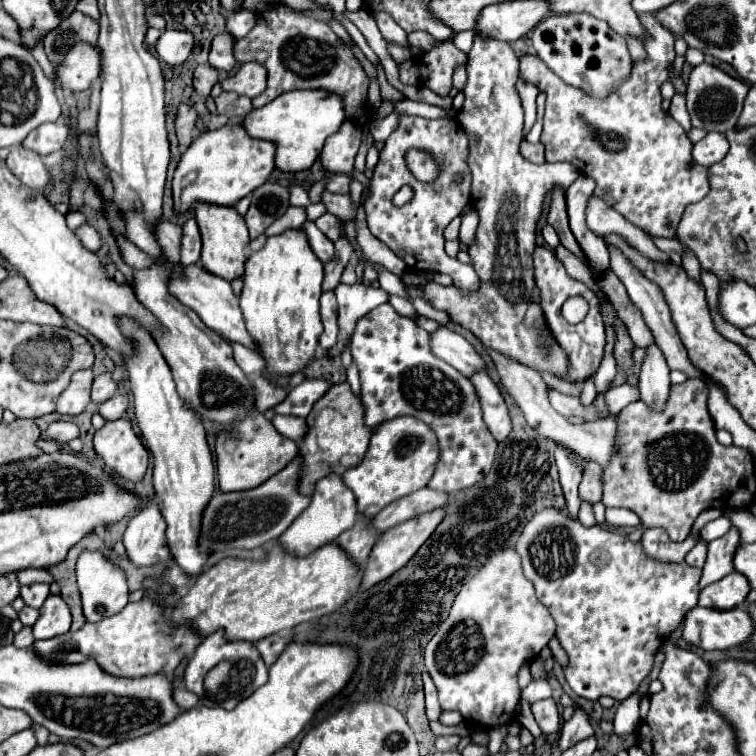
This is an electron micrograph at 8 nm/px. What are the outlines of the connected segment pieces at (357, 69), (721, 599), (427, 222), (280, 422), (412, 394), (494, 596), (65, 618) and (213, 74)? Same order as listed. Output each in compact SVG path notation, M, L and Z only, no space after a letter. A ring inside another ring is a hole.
M288 7L260 13L254 29L234 43L234 57L236 61L256 61L268 69L266 91L252 99L256 109L292 89L328 89L344 99L346 115L352 119L368 95L368 77L352 49L326 23L298 17Z
M732 571L724 579L704 587L700 591L700 607L710 609L734 609L746 601L750 593L750 583L738 571Z
M400 115L398 127L384 141L380 151L380 161L374 167L368 197L362 207L366 211L366 223L374 237L384 241L406 265L408 271L436 271L446 273L454 279L456 287L472 291L478 287L478 275L472 265L464 265L458 259L452 259L444 251L444 227L460 215L462 207L470 201L470 171L466 167L468 155L468 139L464 131L460 133L460 125L454 119L426 119L420 115ZM408 147L420 147L436 155L438 161L444 163L440 177L434 183L420 183L410 177L404 165L404 153ZM460 177L460 181L456 181ZM402 185L412 185L414 199L404 207L394 207L392 197Z
M276 415L272 423L278 433L286 435L288 439L294 439L296 443L300 443L300 439L304 439L304 431L308 431L308 425L304 423L304 419L296 415Z
M384 303L356 323L356 331L352 333L352 357L360 369L368 427L400 415L412 415L428 423L438 435L440 461L428 483L432 489L452 493L484 479L494 463L498 443L482 421L482 409L470 379L430 353L428 333L424 329Z
M514 549L498 551L488 557L484 567L460 589L448 619L438 627L438 633L428 641L424 663L438 689L444 711L458 711L466 721L498 727L512 723L520 703L520 687L516 673L524 661L532 661L554 635L554 619L538 601L532 583L524 577L520 557Z
M48 595L44 605L40 607L40 619L36 621L34 629L34 639L52 639L56 635L64 635L70 631L72 623L72 613L68 611L68 605L60 595Z
M202 63L194 69L194 89L198 95L202 95L204 99L210 95L214 83L218 81L218 71L212 69L212 65Z

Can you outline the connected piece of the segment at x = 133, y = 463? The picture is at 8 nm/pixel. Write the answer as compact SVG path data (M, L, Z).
M128 419L106 421L94 435L94 449L114 473L138 481L148 469L148 451Z

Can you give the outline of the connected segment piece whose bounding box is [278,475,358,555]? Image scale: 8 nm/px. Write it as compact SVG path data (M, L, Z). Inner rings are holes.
M328 475L320 479L320 483L316 483L310 507L300 513L300 517L282 533L278 541L288 553L308 555L314 549L334 541L342 531L350 529L356 523L356 517L356 499L352 499L352 491L348 491L348 487L340 483L340 475Z

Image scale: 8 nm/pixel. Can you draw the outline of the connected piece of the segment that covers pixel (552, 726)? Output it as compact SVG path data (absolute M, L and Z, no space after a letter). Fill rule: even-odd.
M544 699L544 701L536 701L532 703L532 713L534 719L538 723L538 727L542 729L544 735L550 733L558 733L560 729L560 711L554 699Z

